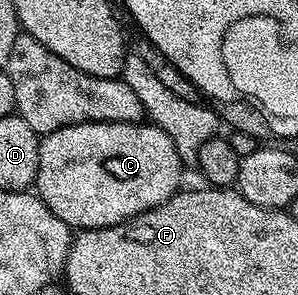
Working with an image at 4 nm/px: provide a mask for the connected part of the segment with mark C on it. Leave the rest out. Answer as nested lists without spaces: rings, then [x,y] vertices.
[[[141,121],[138,123],[75,123],[66,129],[58,129],[54,133],[43,136],[38,149],[38,173],[34,184],[35,194],[40,196],[40,200],[48,206],[50,213],[73,229],[91,229],[94,227],[113,227],[119,223],[125,223],[128,219],[133,219],[136,215],[141,215],[144,211],[154,209],[171,199],[177,191],[181,190],[180,170],[182,164],[178,157],[178,149],[174,149],[174,141],[162,133],[162,129],[155,127],[153,123]]]

